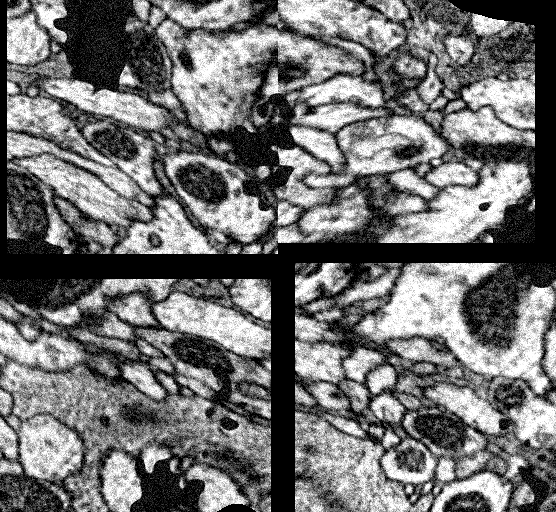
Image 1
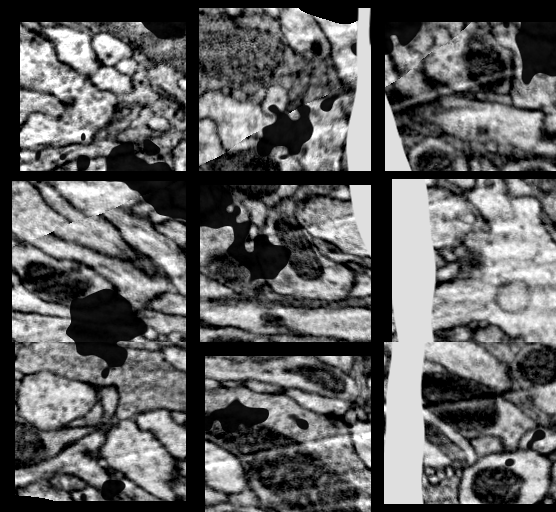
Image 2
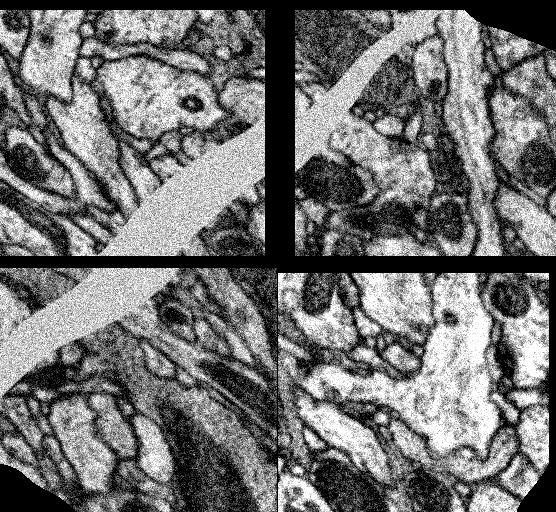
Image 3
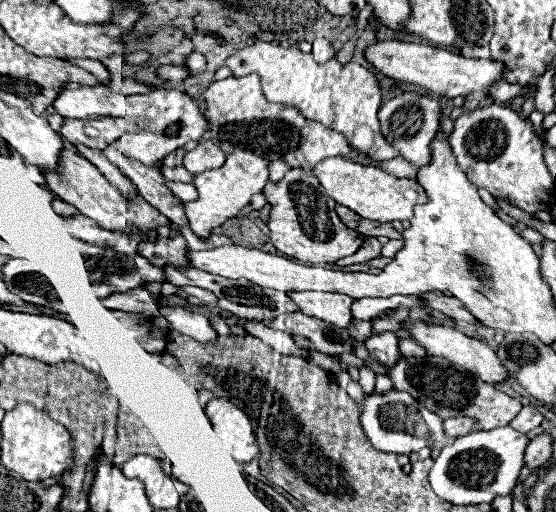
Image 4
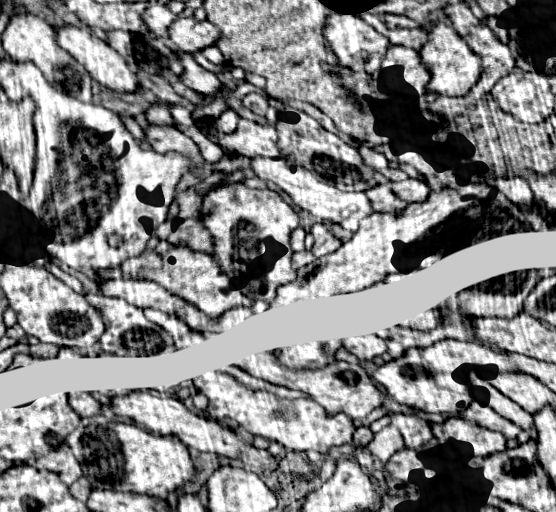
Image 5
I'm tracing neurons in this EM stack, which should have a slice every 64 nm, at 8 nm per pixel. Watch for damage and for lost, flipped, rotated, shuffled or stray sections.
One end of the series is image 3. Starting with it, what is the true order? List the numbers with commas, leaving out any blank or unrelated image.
3, 2, 4, 1, 5

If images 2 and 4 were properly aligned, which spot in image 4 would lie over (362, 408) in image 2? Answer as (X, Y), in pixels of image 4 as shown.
(362, 364)

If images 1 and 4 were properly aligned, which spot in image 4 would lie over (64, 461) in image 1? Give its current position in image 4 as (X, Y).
(43, 458)

